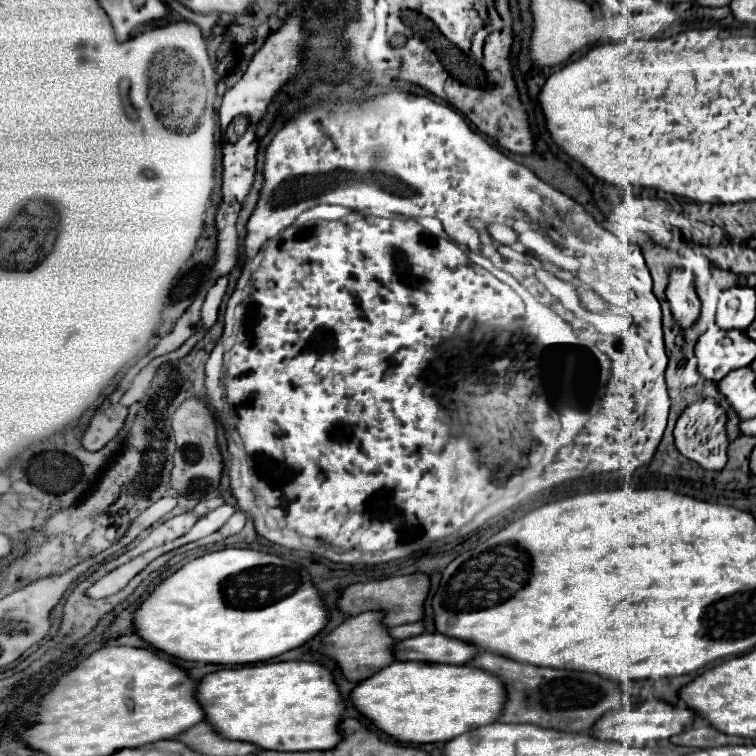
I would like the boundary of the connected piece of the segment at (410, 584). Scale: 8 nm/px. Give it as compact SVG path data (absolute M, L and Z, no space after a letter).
M411 574L411 576L395 576L385 578L379 582L365 582L365 584L351 584L343 590L343 594L337 600L337 608L345 616L355 616L365 610L381 610L385 616L385 626L399 626L409 622L419 622L423 618L423 602L429 592L429 578L425 574Z

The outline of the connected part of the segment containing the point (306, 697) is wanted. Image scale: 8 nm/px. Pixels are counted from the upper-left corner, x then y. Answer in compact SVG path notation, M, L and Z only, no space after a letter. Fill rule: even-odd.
M275 662L275 664L253 664L253 666L243 666L243 668L223 668L217 670L213 674L207 674L199 680L197 688L195 688L195 698L201 704L203 712L205 712L205 722L209 722L213 726L213 730L227 738L227 740L237 740L237 742L251 742L263 750L279 750L279 752L311 752L311 750L331 750L333 746L337 746L339 742L339 730L337 730L337 722L345 710L345 704L341 700L341 694L337 690L337 684L333 682L333 674L317 664L317 662Z

